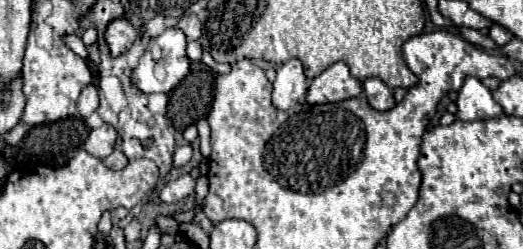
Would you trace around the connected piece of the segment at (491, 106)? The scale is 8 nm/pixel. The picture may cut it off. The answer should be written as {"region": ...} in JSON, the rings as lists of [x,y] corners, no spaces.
{"region":[[[469,76],[463,82],[463,88],[459,90],[457,98],[457,118],[475,122],[475,120],[491,120],[491,118],[501,118],[505,116],[503,108],[493,100],[491,90],[483,86],[481,80]]]}

